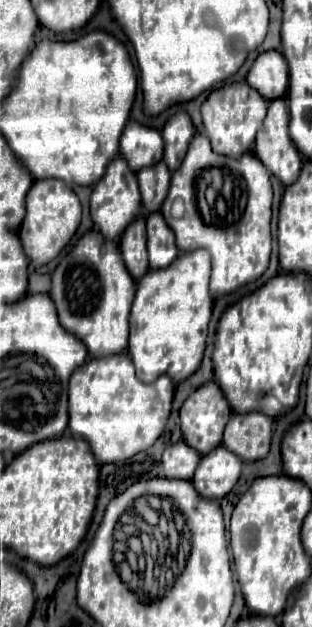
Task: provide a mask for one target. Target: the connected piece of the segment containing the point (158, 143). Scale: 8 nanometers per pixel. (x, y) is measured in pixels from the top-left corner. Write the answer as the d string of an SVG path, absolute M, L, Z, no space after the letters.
M129 120L121 136L119 154L129 162L131 170L137 172L163 158L163 138L159 130L143 126L137 120Z

